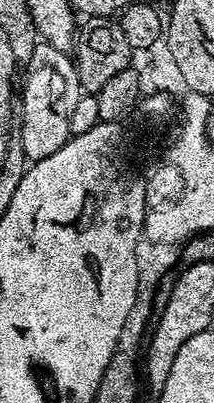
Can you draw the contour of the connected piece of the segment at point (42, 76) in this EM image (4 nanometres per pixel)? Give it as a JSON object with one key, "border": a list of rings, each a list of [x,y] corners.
{"border":[[[44,42],[34,44],[31,58],[23,69],[23,83],[19,91],[23,154],[29,162],[42,160],[55,154],[59,146],[69,141],[71,113],[73,113],[75,102],[79,102],[79,98],[83,95],[72,55],[63,50],[55,50],[55,46]]]}

